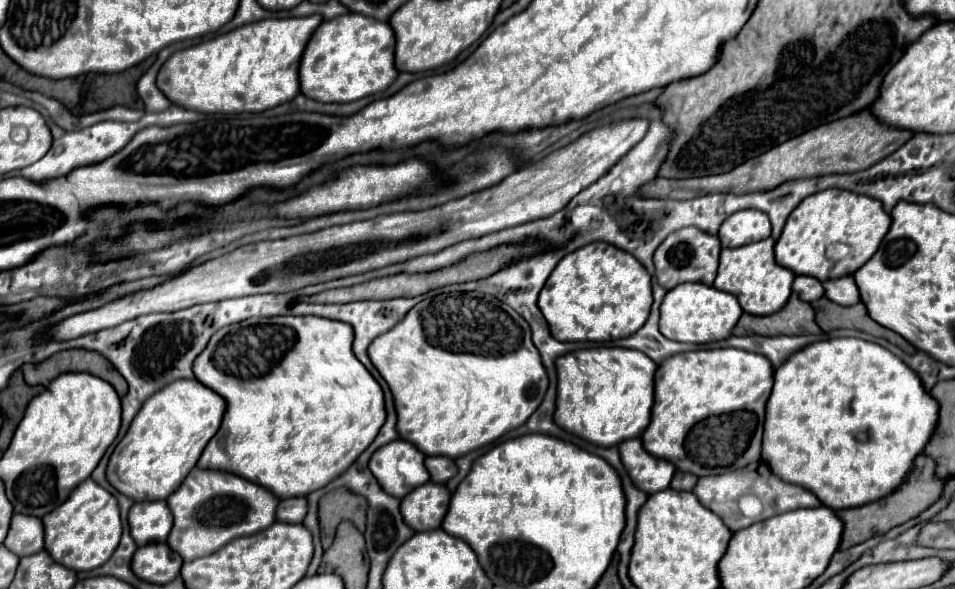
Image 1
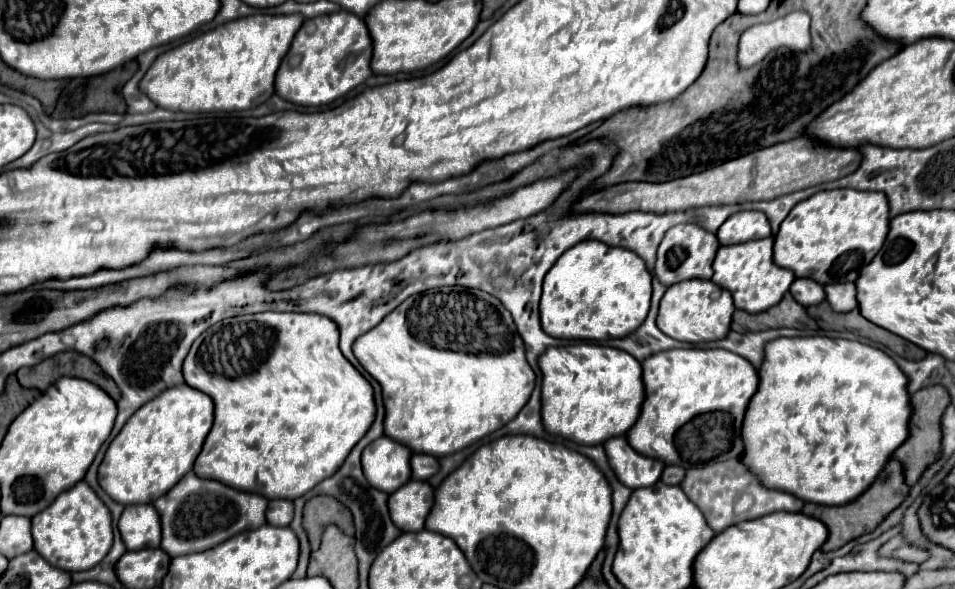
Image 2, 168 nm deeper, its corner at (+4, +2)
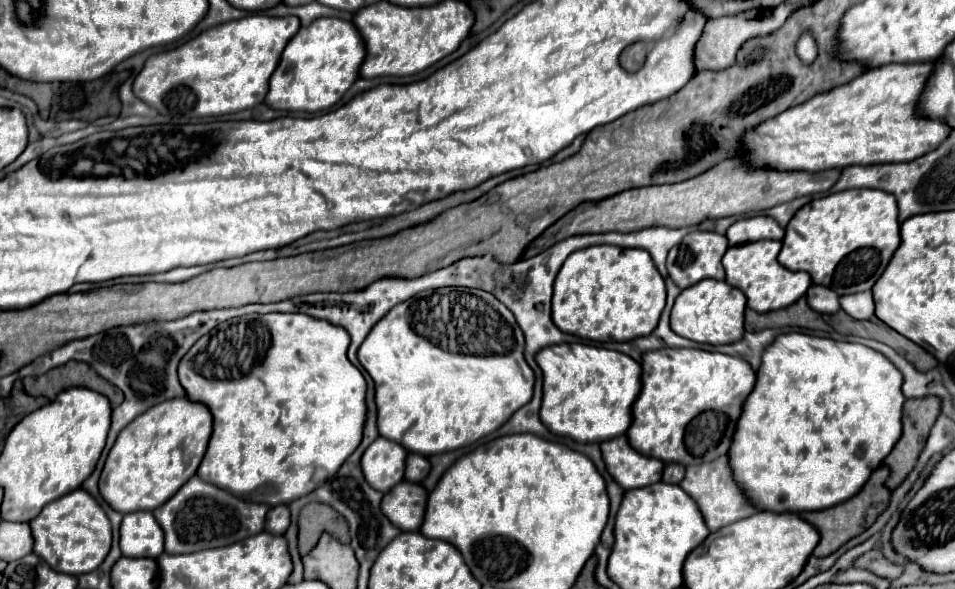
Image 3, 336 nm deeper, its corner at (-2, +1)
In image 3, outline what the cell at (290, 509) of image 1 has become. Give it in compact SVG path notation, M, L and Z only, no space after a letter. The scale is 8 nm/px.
M278 505L268 511L264 531L272 533L272 535L284 535L288 525L290 525L290 511L286 505Z

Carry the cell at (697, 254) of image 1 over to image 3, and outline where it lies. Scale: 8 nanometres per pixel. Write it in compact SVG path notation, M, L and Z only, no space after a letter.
M692 231L668 253L668 273L680 287L692 287L702 279L724 279L722 255L728 239L714 231Z

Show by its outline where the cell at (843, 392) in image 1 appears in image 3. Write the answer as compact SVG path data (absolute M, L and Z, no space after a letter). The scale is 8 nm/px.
M784 333L774 339L772 345L766 347L762 355L762 365L756 371L756 385L752 393L748 395L748 401L744 401L744 413L740 413L740 421L736 423L736 437L732 437L732 449L728 449L728 463L732 465L734 481L740 485L746 499L752 501L762 511L772 513L800 513L800 511L822 511L828 507L834 507L842 501L848 501L854 497L864 481L868 481L870 473L882 463L882 459L892 451L896 441L902 433L902 405L904 395L900 393L902 377L900 371L882 355L876 353L870 347L864 347L860 343L846 343L846 341L834 341L824 337L812 337L806 333Z

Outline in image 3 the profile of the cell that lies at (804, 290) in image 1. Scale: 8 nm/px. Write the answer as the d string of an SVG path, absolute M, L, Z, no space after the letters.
M812 285L806 293L808 305L818 311L818 313L836 313L840 309L840 297L836 293L832 293L832 289L822 287L822 285Z

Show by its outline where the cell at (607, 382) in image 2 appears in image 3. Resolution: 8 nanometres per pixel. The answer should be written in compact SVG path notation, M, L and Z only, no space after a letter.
M560 343L540 349L536 363L544 375L540 419L548 431L580 443L602 443L628 431L632 403L642 387L642 369L632 357L586 343Z

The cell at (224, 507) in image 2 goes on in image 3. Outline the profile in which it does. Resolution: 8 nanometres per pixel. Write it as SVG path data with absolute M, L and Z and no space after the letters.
M194 475L178 489L172 499L154 509L152 515L164 531L166 553L194 553L202 549L232 545L264 531L264 519L268 509L270 507L264 503L250 503L238 499L228 491L218 489L216 485L210 485Z

